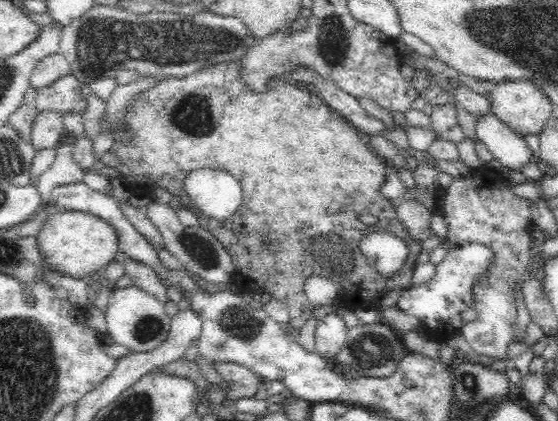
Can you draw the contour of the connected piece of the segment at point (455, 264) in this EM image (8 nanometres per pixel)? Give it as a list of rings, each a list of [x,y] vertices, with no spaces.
[[[467,243],[451,247],[443,261],[435,266],[435,274],[427,283],[410,287],[401,293],[396,304],[409,315],[419,317],[421,329],[426,340],[447,342],[460,332],[461,315],[459,311],[474,303],[474,282],[481,280],[493,262],[490,249],[479,243]]]

